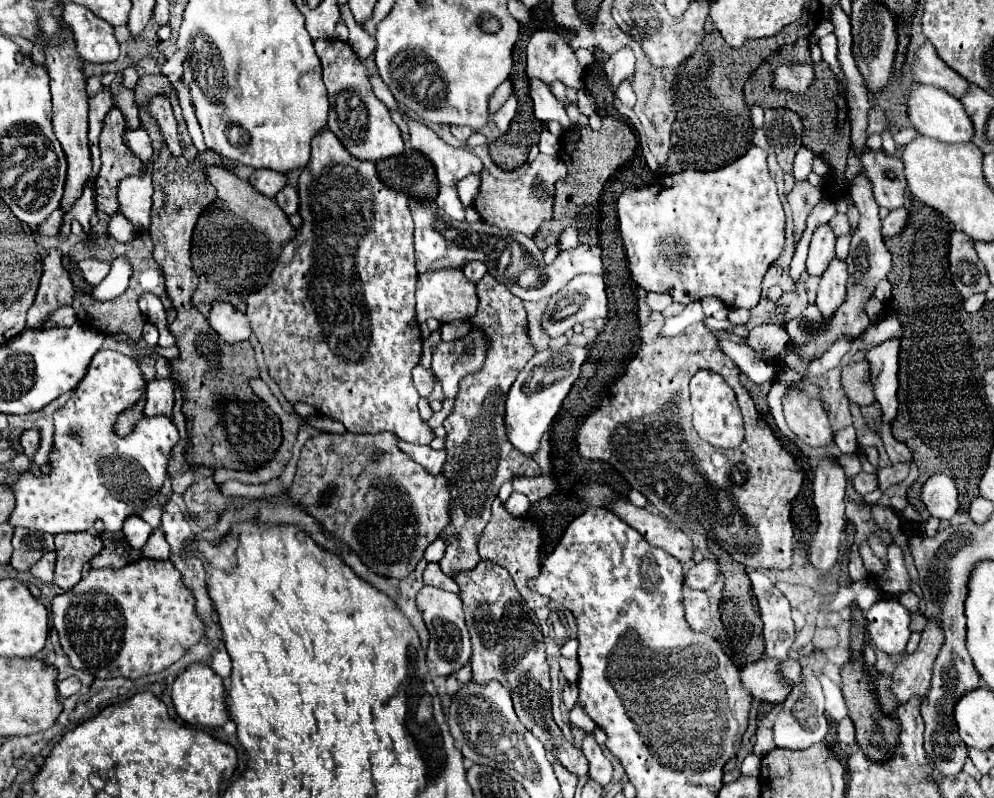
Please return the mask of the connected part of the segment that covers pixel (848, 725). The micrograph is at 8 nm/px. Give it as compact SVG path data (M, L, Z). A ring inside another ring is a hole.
M848 718L848 720L842 720L842 722L838 724L838 740L840 740L840 744L844 744L844 746L848 746L848 748L854 748L854 746L856 746L854 724L852 724L850 718Z

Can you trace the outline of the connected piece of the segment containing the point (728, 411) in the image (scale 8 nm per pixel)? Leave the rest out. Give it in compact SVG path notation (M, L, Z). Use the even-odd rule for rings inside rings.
M700 370L690 380L690 402L694 408L694 428L702 440L716 448L736 448L744 440L744 422L734 390L722 380L720 374Z

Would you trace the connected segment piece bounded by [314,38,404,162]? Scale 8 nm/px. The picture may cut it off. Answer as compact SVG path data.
M316 40L316 54L322 62L324 84L328 90L330 110L328 110L328 128L338 136L338 140L348 148L358 160L380 162L390 156L404 154L404 142L398 126L392 122L388 108L374 96L372 84L368 80L368 70L348 42L342 40Z

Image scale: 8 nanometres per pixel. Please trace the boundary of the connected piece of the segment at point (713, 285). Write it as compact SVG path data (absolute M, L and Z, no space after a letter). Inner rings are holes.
M752 144L746 156L726 168L682 170L642 188L626 188L618 198L618 230L626 248L632 280L642 290L670 294L678 304L716 296L728 308L752 310L760 300L760 284L768 266L784 248L784 208L776 184L768 174L766 152Z

